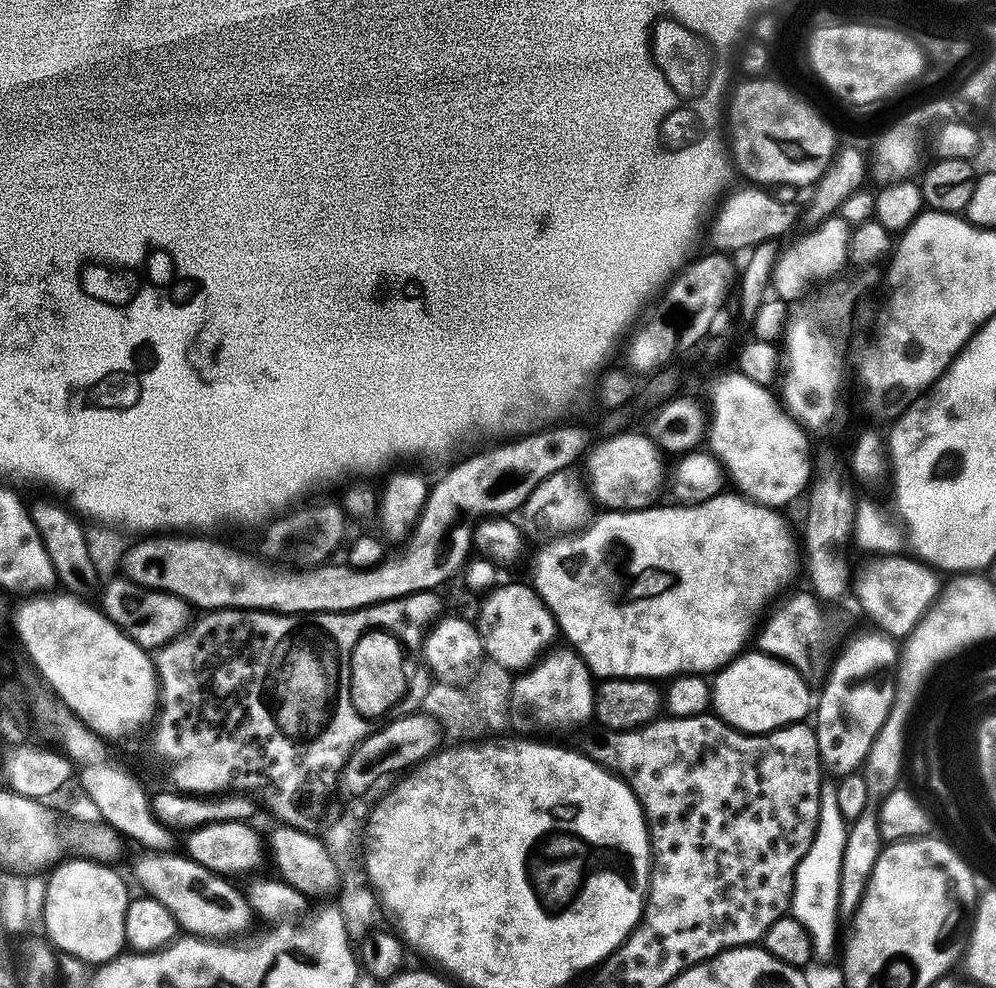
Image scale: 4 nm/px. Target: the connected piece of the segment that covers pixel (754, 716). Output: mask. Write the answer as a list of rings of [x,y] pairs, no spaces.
[[[759,650],[752,651],[715,673],[711,681],[715,715],[751,736],[765,736],[792,724],[805,723],[814,712],[814,692],[812,696],[809,681],[791,664],[766,656]]]

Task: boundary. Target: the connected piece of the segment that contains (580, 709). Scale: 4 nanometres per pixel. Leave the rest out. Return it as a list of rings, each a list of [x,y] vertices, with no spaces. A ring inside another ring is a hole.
[[[553,647],[536,663],[535,668],[523,673],[514,684],[517,697],[533,695],[532,712],[536,715],[537,726],[553,728],[556,732],[564,732],[567,728],[580,728],[583,724],[593,723],[596,715],[597,685],[594,683],[588,663],[575,648],[560,647]]]

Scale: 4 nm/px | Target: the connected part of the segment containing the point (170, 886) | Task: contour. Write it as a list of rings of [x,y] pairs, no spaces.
[[[171,851],[142,855],[144,857],[136,864],[136,880],[148,891],[145,893],[151,899],[162,902],[162,906],[174,914],[177,925],[187,935],[221,942],[243,937],[243,932],[254,921],[247,895],[232,885],[235,883],[206,870],[206,866],[188,859],[187,855],[176,855]]]

